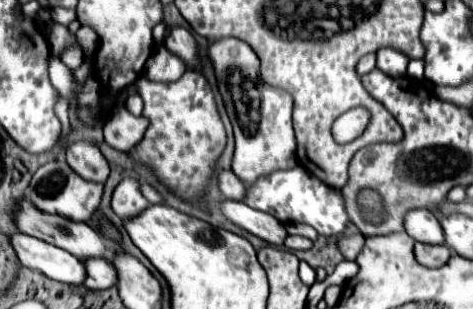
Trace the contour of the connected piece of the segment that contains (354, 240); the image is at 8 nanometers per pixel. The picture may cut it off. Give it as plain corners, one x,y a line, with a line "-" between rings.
351,235
351,237
343,237
343,239
339,241
339,249
341,249
341,253
345,255
345,259
353,261
353,259
357,257
357,253
361,251
363,241
365,241
365,237
363,237
363,235

